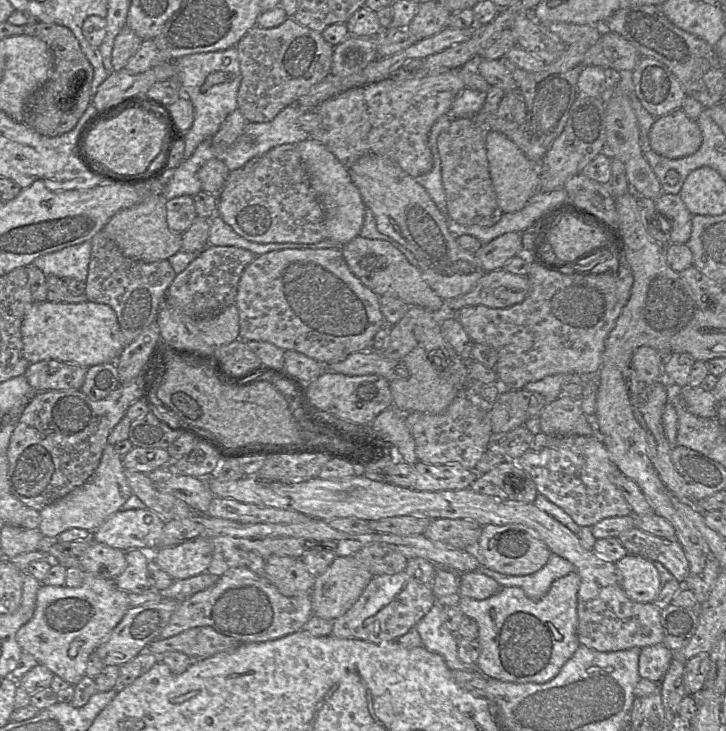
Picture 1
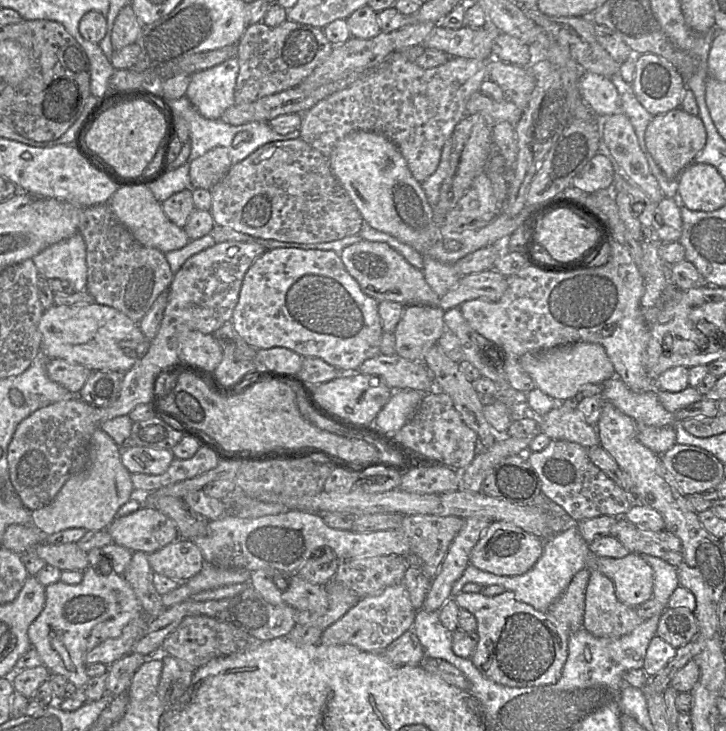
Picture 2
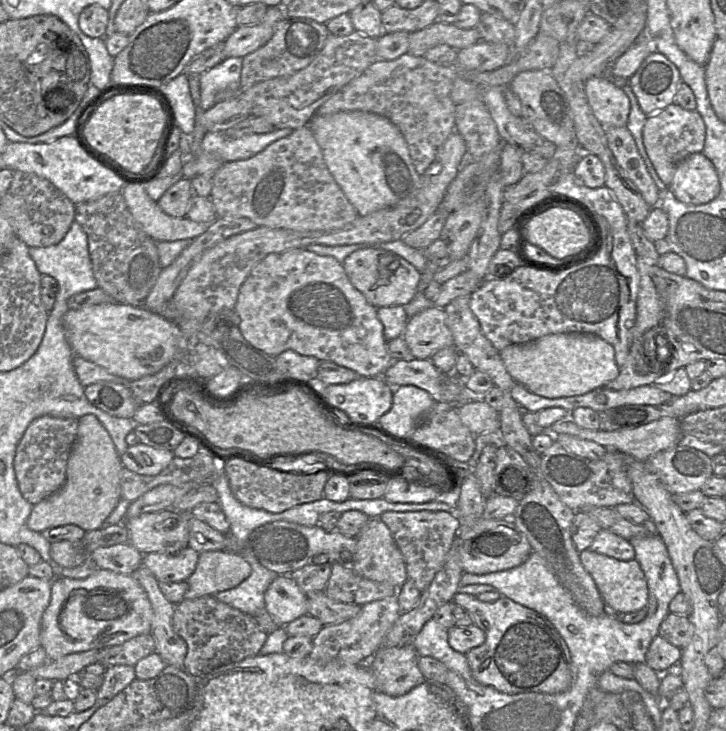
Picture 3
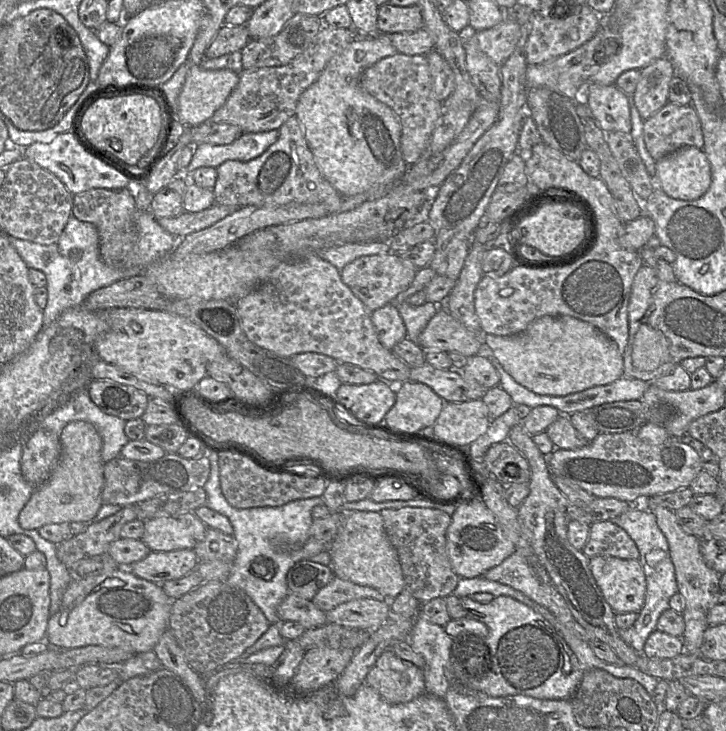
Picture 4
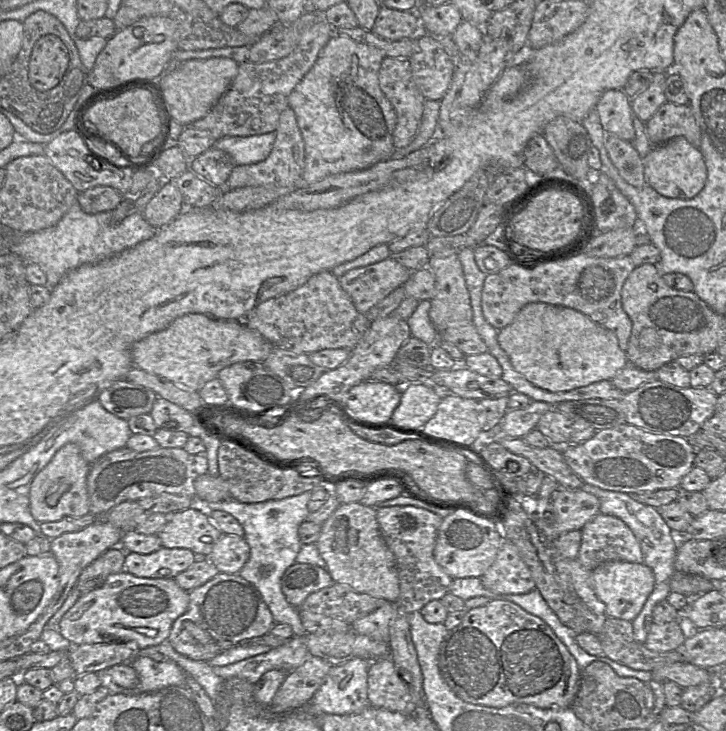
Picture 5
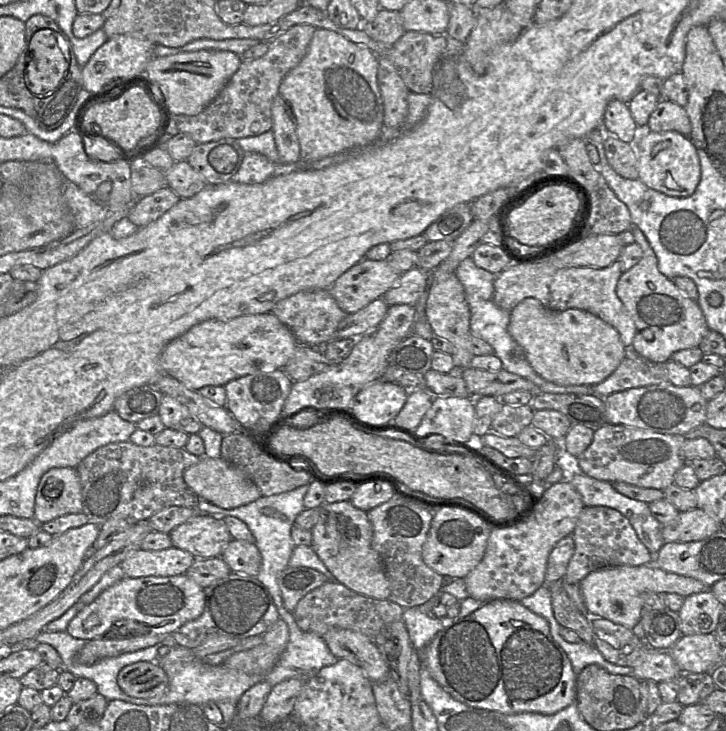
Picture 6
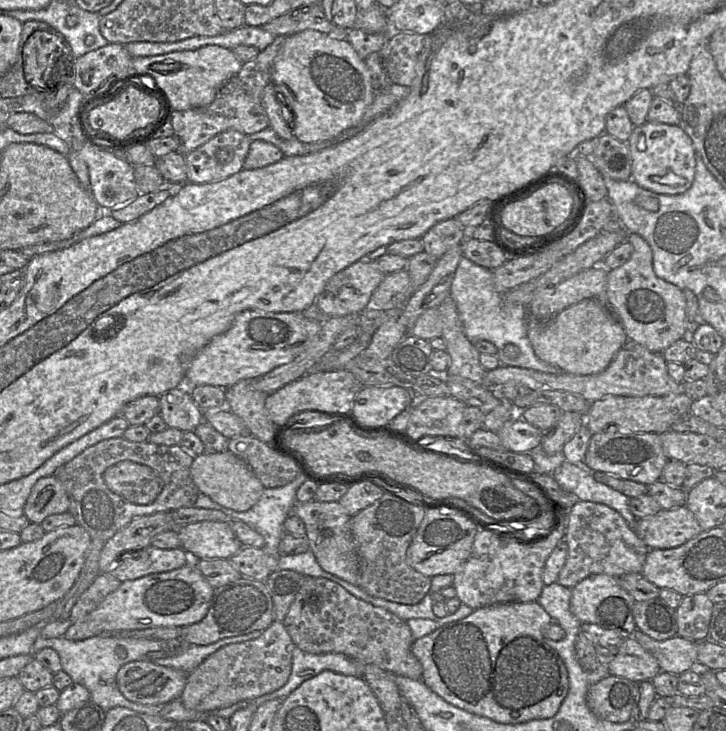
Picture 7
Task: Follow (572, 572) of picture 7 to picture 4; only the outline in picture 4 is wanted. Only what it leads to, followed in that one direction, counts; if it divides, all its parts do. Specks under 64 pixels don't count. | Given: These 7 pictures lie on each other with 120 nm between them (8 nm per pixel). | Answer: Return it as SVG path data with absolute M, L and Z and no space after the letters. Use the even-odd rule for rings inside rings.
M610 520L590 525L589 539L582 552L591 559L596 556L613 556L624 560L639 560L636 543L628 533Z

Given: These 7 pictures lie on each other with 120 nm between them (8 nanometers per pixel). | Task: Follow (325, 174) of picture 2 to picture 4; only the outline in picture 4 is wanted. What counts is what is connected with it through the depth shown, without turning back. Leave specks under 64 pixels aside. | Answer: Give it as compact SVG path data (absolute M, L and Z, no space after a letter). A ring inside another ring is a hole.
M296 115L287 119L277 130L279 137L264 153L249 160L227 160L217 167L217 179L213 188L215 203L236 207L267 207L289 202L323 204L333 212L340 212L342 195L322 176L304 136L303 127Z

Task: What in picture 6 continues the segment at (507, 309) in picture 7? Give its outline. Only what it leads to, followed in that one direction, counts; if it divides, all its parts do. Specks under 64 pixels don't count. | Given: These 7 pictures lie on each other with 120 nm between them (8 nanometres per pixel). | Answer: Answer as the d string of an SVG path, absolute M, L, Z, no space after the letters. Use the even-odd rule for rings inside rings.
M467 257L460 262L455 270L455 274L465 290L466 300L470 309L471 334L483 339L492 346L493 354L501 360L504 370L531 380L537 385L539 390L544 393L583 395L595 394L593 386L559 386L545 380L533 370L525 358L524 350L511 337L507 330L510 321L510 312L497 307L493 302L494 280L496 275L478 267L474 263L472 257Z

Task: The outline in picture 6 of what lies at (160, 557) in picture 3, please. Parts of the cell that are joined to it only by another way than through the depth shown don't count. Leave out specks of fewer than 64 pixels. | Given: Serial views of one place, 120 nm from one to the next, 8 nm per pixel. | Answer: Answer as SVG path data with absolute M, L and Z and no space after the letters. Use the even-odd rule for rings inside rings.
M172 546L160 551L135 550L120 566L128 578L171 577L186 574L194 560L191 553Z

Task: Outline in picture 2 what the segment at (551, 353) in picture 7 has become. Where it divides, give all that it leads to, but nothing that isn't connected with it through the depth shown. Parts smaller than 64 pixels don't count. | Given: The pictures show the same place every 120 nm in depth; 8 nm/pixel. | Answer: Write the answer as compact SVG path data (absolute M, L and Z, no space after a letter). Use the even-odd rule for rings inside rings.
M578 342L529 352L521 356L520 364L538 389L559 401L575 397L584 384L602 384L616 376L605 349L595 343Z

